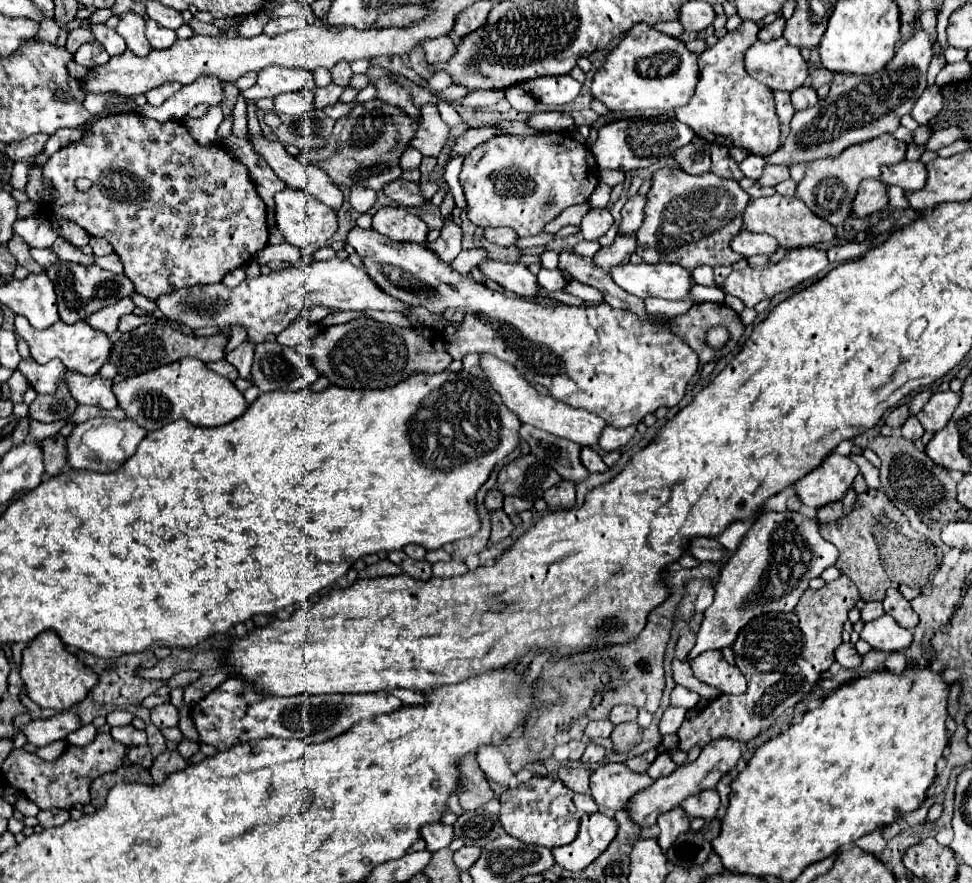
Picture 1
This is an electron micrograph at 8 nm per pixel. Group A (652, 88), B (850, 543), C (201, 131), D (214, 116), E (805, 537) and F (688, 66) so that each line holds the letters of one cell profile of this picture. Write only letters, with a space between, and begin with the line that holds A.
A F
B
C D
E

